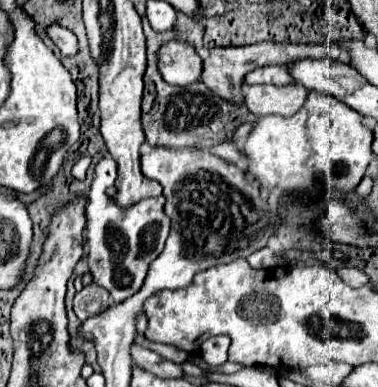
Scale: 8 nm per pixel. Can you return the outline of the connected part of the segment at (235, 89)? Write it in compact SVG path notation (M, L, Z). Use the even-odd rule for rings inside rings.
M265 41L259 45L245 45L243 49L213 49L209 57L203 61L203 83L219 97L233 105L243 105L243 79L247 73L265 65L291 65L299 59L321 59L329 57L341 63L351 63L351 55L343 45L321 43L321 45L293 45L293 43L273 43Z

